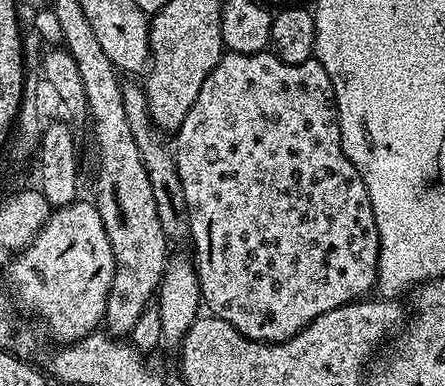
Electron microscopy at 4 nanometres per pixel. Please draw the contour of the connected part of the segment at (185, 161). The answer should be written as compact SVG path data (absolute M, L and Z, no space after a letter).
M269 50L255 55L226 51L222 60L208 73L204 86L196 96L196 105L188 109L184 125L173 136L172 150L176 169L180 173L180 186L184 189L186 215L190 218L189 238L194 239L192 258L198 269L198 284L202 290L202 302L209 314L217 319L228 321L232 329L244 333L244 337L261 343L279 343L300 333L316 317L345 303L355 302L369 296L378 282L378 230L376 217L372 213L372 201L368 189L352 161L342 148L340 125L338 124L338 106L334 100L334 86L328 81L328 73L312 58L300 65L288 65L280 61Z

